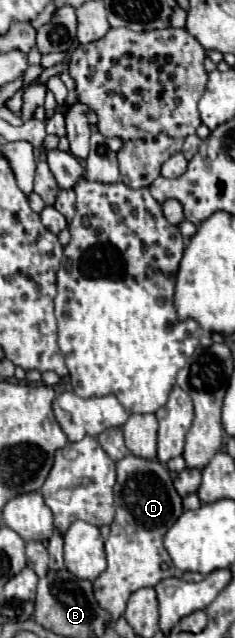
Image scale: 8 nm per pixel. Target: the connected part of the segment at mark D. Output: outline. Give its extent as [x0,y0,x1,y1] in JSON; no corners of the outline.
[93,454,183,622]

